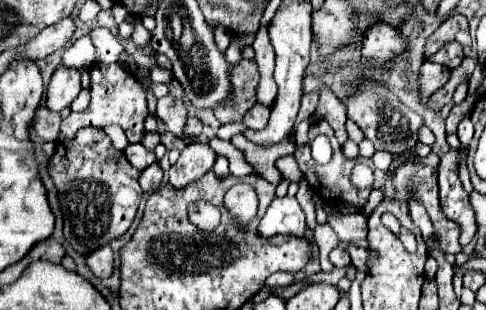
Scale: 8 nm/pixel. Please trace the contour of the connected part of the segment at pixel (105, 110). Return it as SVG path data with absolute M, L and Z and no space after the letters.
M119 63L113 65L103 65L101 73L93 73L91 67L91 103L83 113L71 113L67 119L61 123L61 133L65 137L73 137L77 129L83 127L107 127L107 125L119 125L129 143L139 143L143 137L143 121L147 117L147 99L143 95L143 89L133 73L129 73L125 67Z

